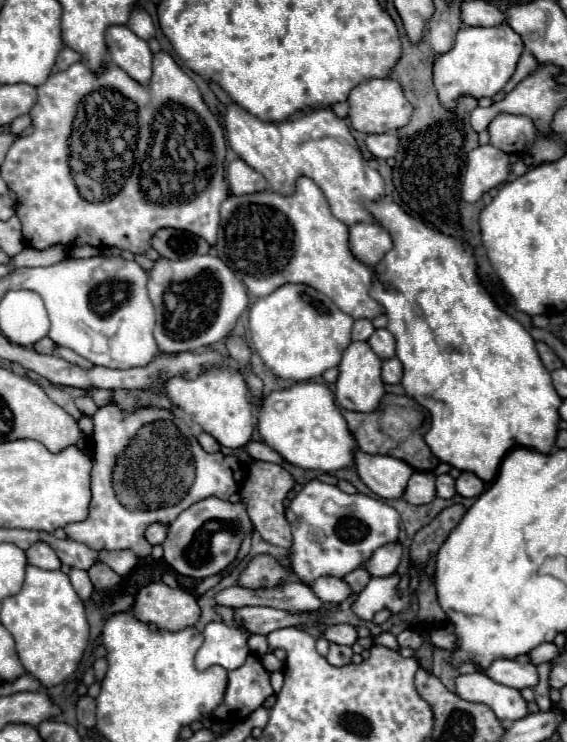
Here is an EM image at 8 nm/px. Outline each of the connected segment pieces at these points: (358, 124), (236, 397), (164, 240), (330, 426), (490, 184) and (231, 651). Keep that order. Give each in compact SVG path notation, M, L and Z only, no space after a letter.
M375 78L375 80L369 80L369 82L353 88L347 102L349 102L351 126L365 134L397 132L401 126L405 126L409 122L409 116L411 116L411 104L403 96L401 86L389 78L383 78L383 80Z
M211 368L197 380L185 380L181 376L171 378L163 394L181 408L187 416L195 416L203 432L211 434L225 448L243 448L253 434L253 406L247 398L247 386L241 372L227 372L227 368Z
M161 228L159 232L155 232L155 236L151 238L151 246L169 260L183 260L183 258L191 258L195 254L209 254L211 246L185 230L175 230L175 228Z
M301 382L285 390L269 392L257 408L257 428L263 442L293 466L335 472L353 462L355 440L325 384Z
M491 144L479 146L467 155L463 176L463 198L467 202L477 202L485 192L507 180L509 156Z
M209 622L203 630L203 646L195 656L195 666L199 670L207 670L211 666L223 666L225 670L235 670L243 666L243 660L249 656L249 652L251 650L247 644L247 636L239 628L227 626L225 622Z

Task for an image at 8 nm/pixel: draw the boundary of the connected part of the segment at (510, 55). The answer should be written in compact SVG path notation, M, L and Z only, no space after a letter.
M507 24L493 26L493 28L461 28L457 32L455 44L449 52L441 54L433 66L433 84L439 96L439 102L447 110L455 110L459 98L493 98L513 76L519 56L523 52L523 40L515 34Z

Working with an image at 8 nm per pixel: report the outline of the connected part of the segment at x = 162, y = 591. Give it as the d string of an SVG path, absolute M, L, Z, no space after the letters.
M153 582L135 594L131 614L145 624L155 624L161 630L177 632L193 626L201 610L191 594L169 588L163 582Z

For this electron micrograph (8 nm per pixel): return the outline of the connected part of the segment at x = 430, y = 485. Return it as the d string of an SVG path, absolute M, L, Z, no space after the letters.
M413 472L407 482L403 500L409 504L427 504L435 498L435 474L433 472Z

